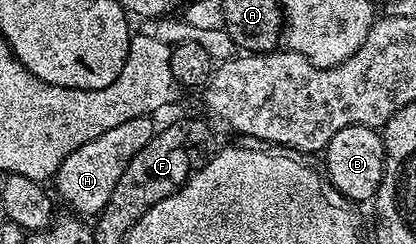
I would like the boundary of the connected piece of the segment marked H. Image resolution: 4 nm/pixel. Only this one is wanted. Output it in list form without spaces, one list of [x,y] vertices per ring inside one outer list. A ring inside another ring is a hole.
[[[143,116],[119,124],[118,127],[103,132],[103,135],[97,136],[95,140],[88,141],[71,151],[62,160],[60,168],[53,177],[53,184],[60,198],[74,209],[72,211],[76,215],[91,218],[100,214],[111,198],[111,194],[115,192],[115,186],[119,184],[119,179],[123,176],[127,164],[153,138],[155,125],[153,126],[152,122],[150,117]]]

